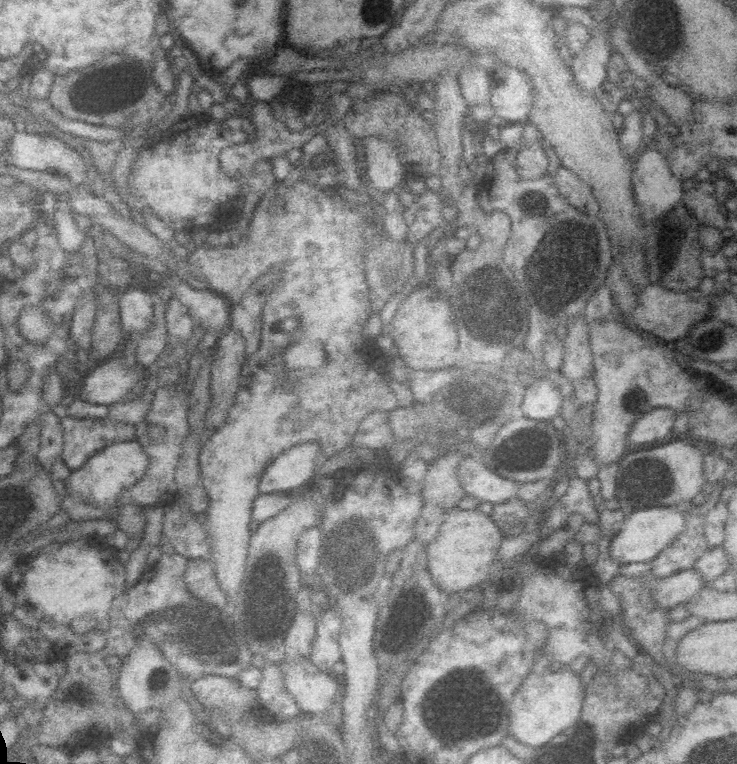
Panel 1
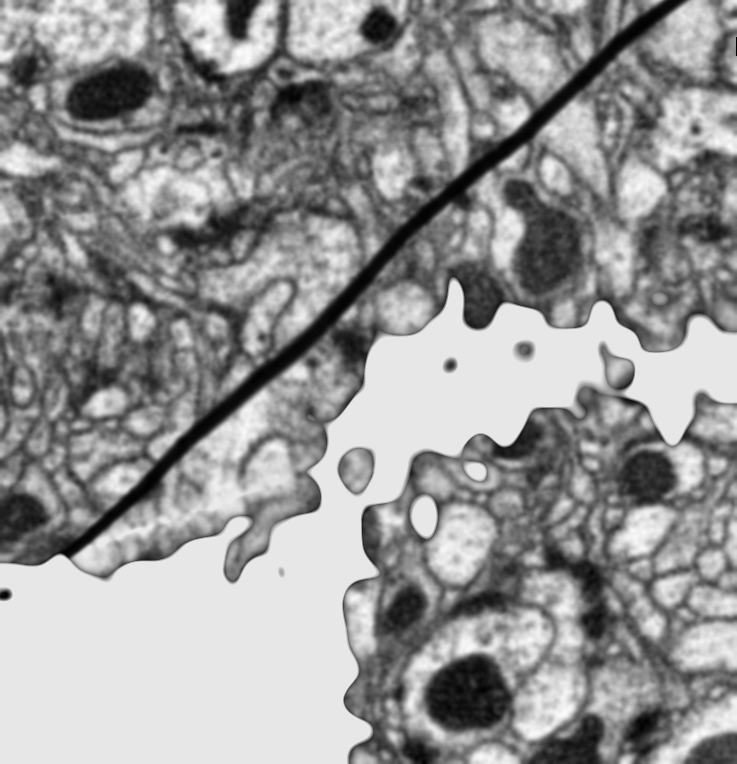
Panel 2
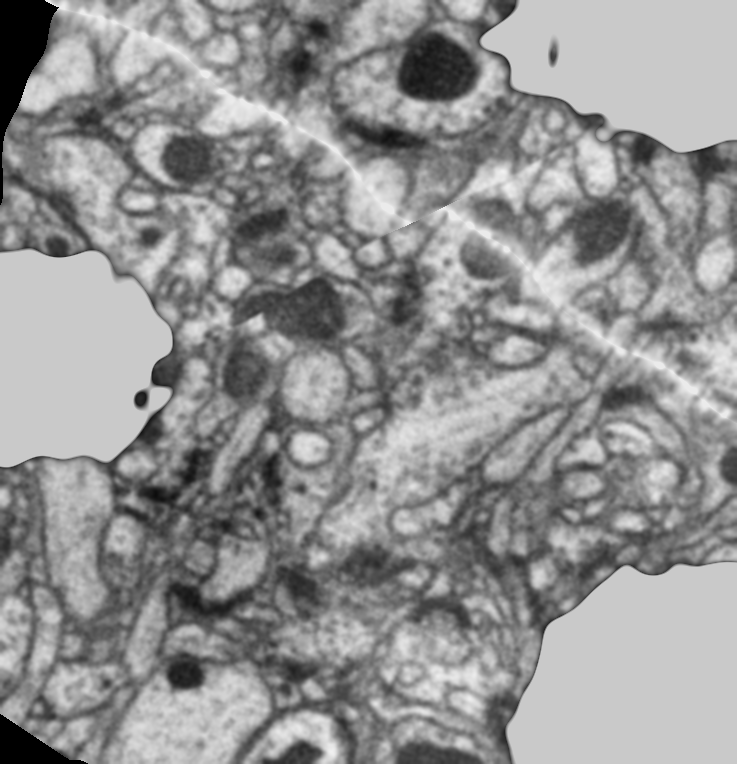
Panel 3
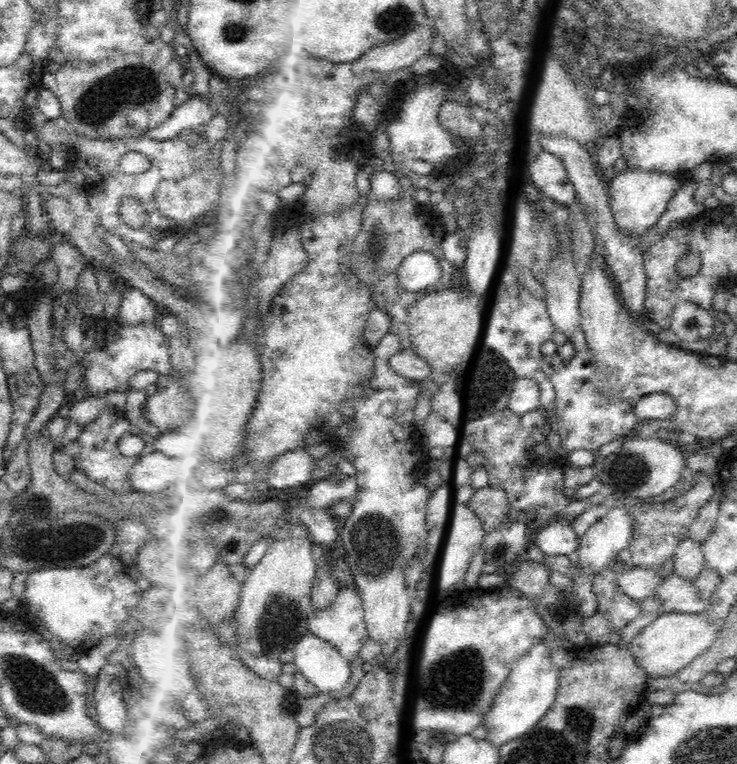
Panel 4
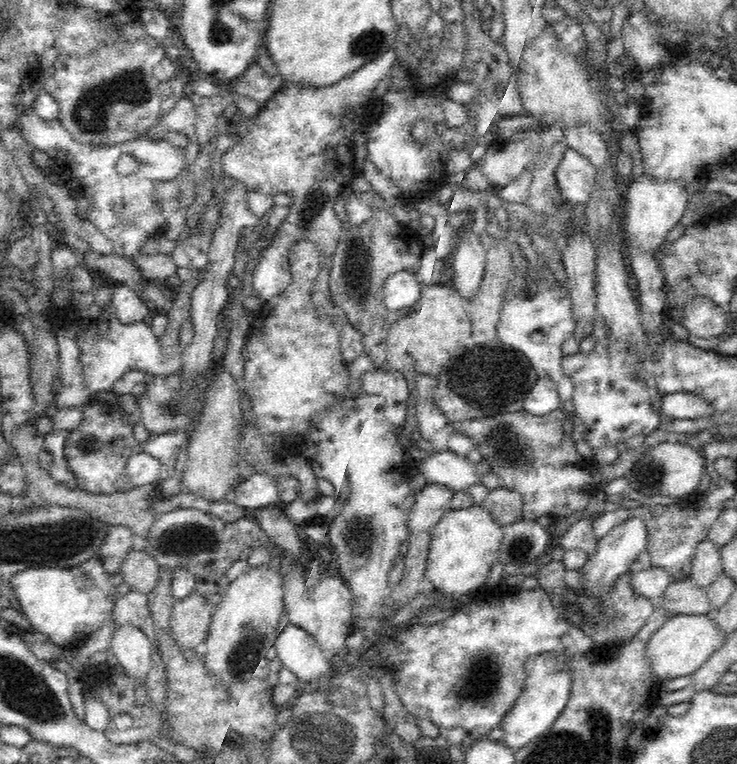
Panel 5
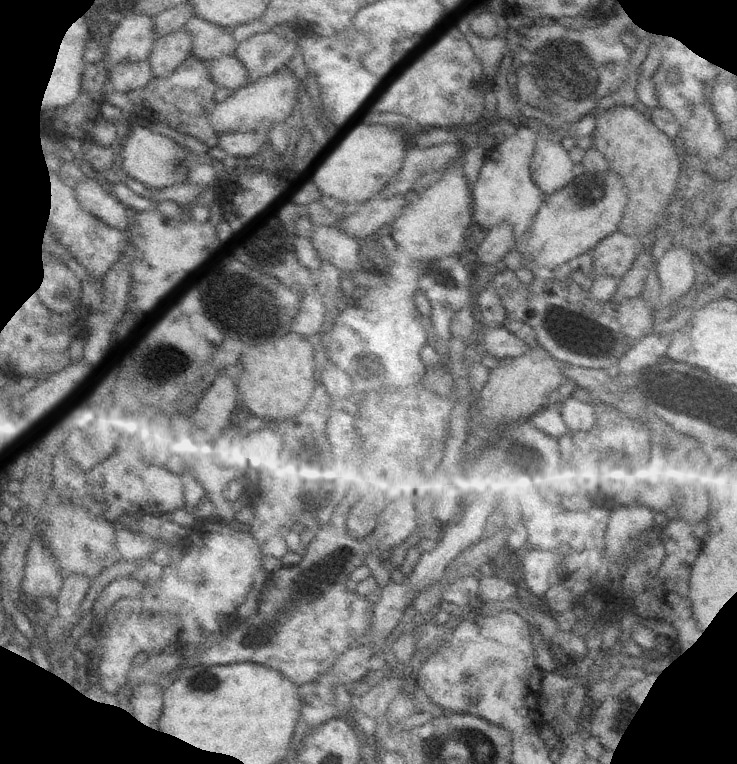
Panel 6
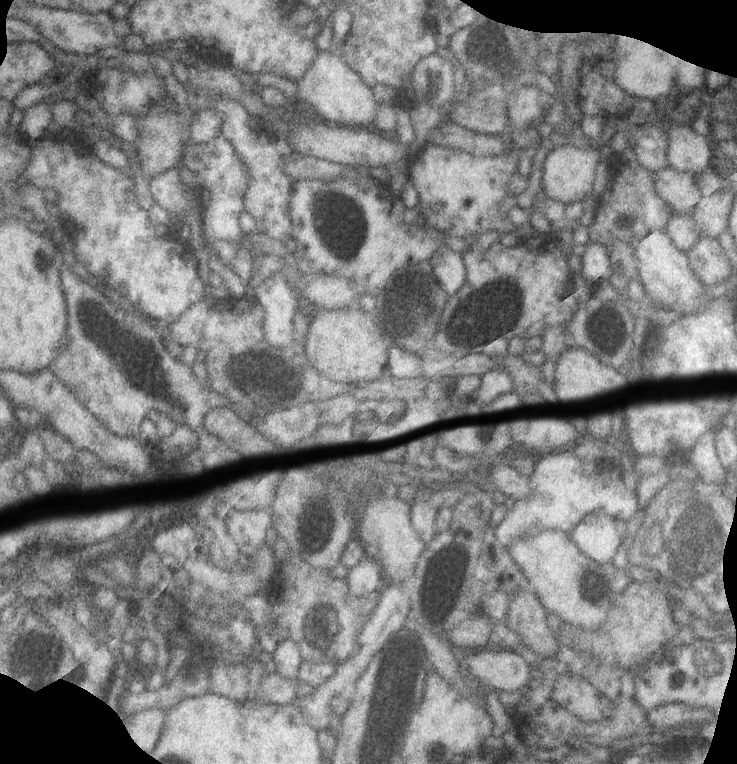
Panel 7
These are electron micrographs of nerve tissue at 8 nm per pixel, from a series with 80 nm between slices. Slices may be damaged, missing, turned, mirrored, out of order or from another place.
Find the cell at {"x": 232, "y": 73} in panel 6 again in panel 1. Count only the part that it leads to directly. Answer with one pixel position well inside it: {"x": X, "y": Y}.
{"x": 671, "y": 592}

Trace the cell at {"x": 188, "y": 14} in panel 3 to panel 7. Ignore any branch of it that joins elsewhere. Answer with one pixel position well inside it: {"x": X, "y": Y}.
{"x": 711, "y": 212}

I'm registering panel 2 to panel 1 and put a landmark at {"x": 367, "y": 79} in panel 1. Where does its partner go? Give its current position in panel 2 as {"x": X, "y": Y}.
{"x": 370, "y": 92}

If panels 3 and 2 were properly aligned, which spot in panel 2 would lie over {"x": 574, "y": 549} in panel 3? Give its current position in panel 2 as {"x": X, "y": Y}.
{"x": 126, "y": 356}

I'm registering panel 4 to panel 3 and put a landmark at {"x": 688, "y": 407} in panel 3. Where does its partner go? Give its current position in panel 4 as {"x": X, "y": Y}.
{"x": 112, "y": 530}

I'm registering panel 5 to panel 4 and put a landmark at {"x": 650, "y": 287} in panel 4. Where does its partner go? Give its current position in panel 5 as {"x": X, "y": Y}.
{"x": 667, "y": 286}

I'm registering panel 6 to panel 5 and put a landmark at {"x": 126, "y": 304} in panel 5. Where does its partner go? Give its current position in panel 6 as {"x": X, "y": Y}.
{"x": 540, "y": 572}

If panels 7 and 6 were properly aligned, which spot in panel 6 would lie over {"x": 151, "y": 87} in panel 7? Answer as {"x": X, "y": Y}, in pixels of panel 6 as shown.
{"x": 36, "y": 546}

